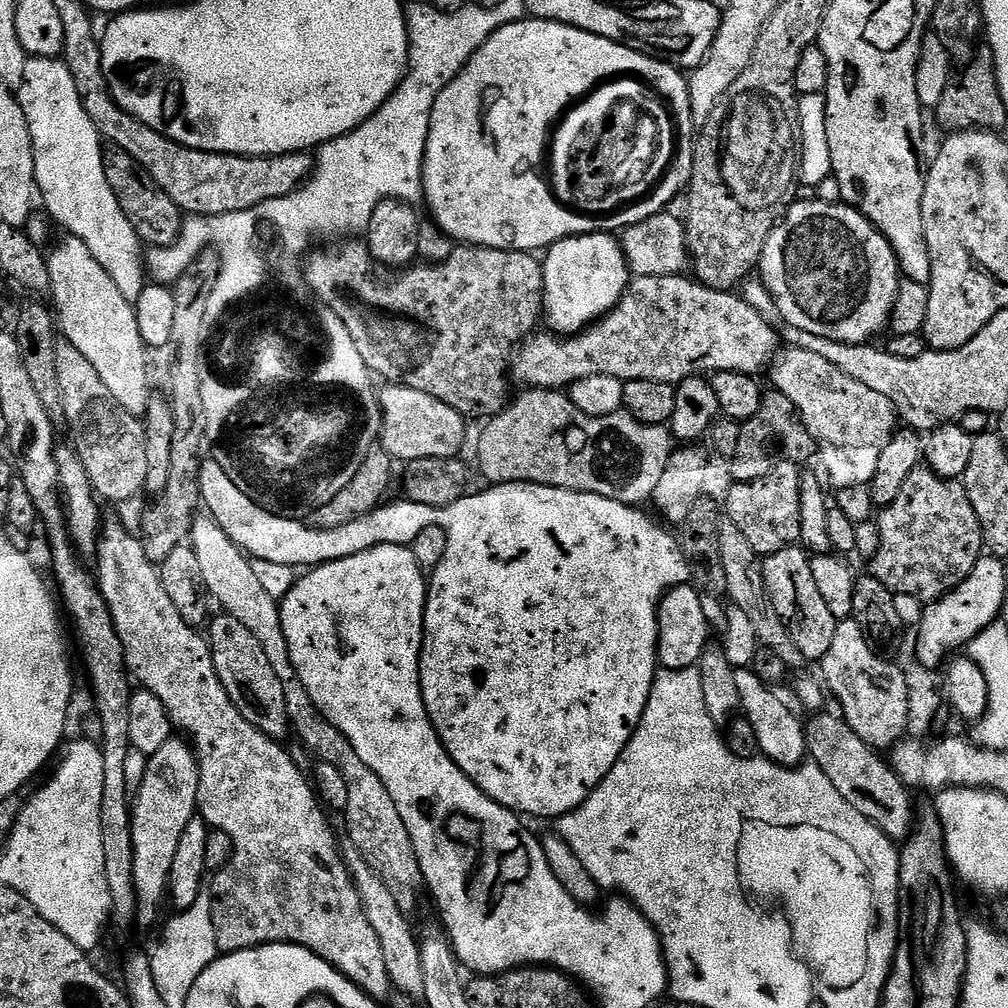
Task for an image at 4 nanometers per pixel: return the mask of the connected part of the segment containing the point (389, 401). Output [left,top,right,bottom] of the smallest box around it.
[378,386,466,461]

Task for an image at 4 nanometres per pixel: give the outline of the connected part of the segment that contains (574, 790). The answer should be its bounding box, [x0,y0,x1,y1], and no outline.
[199,458,692,821]

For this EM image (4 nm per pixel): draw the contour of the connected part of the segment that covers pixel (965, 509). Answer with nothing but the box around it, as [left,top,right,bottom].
[870,466,986,602]

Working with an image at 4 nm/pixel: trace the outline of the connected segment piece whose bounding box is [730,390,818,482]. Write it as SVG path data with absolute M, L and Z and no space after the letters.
M772 390L765 395L758 414L740 424L737 450L730 457L733 476L731 479L739 482L762 478L762 474L770 474L770 470L774 470L774 466L782 462L804 466L817 455L817 452L816 439L800 421L795 406L781 392Z

